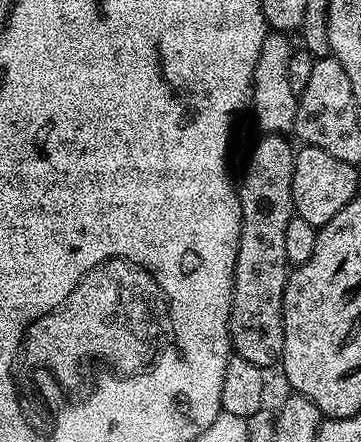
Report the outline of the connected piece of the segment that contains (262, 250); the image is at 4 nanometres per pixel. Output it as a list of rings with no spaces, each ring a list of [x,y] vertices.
[[[270,133],[259,138],[261,141],[252,149],[252,154],[248,157],[248,166],[244,169],[244,182],[239,182],[240,190],[240,206],[242,207],[242,231],[240,232],[240,246],[238,247],[238,259],[234,267],[234,287],[232,288],[232,314],[230,315],[230,323],[228,324],[228,333],[232,337],[232,348],[235,356],[242,359],[250,359],[250,363],[261,367],[272,367],[277,364],[284,356],[284,292],[286,291],[286,283],[288,282],[288,274],[290,266],[286,259],[286,226],[289,225],[290,219],[294,215],[292,207],[292,176],[294,175],[294,163],[296,162],[296,154],[294,145],[288,142],[287,136]]]

